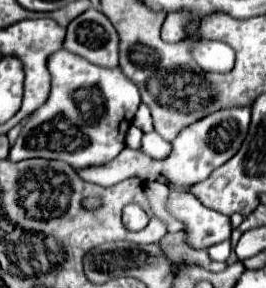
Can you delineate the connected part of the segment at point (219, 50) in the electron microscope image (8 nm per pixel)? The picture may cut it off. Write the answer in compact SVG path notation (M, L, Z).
M196 42L194 60L206 72L230 72L234 68L234 50L222 42Z

